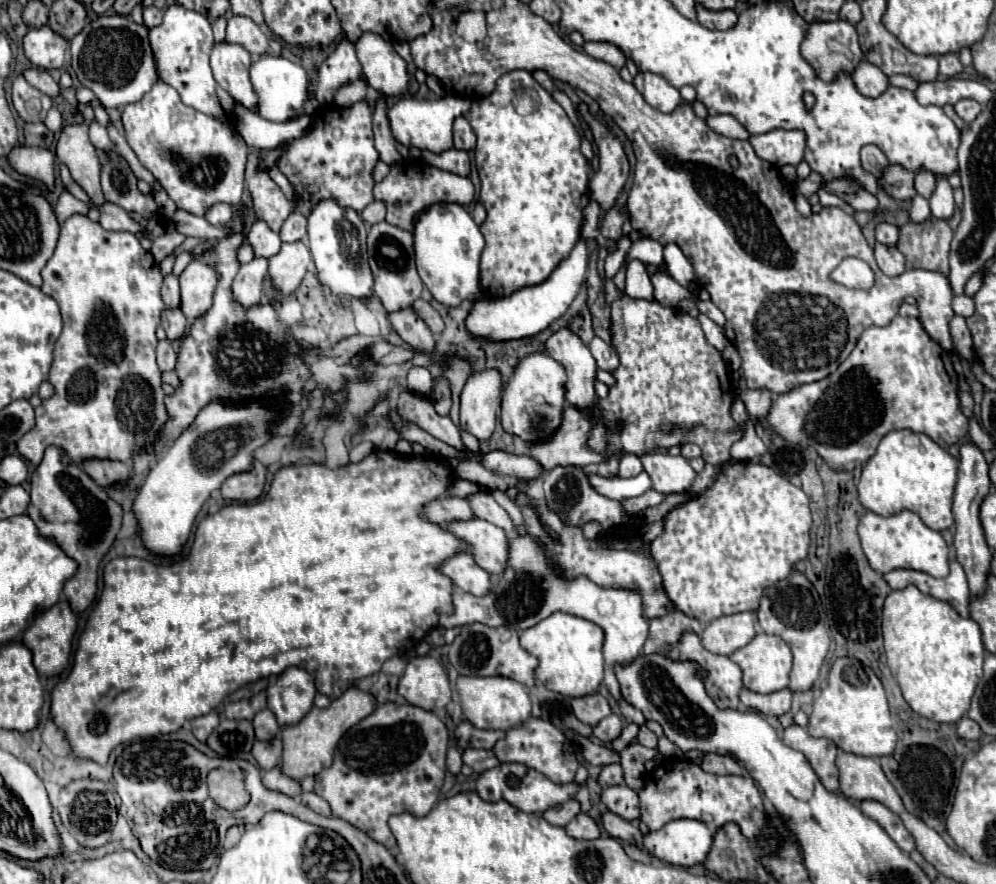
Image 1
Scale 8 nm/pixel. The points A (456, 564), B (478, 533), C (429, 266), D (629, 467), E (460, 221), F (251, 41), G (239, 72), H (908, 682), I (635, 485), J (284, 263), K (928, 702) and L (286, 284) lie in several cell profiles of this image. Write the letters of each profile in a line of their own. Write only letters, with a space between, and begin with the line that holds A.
A
B
C E
D
F
G
H K
I
J L

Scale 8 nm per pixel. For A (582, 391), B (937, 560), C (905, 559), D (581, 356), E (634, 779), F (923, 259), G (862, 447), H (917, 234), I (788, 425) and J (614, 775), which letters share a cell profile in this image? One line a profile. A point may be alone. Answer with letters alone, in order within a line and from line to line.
A D
B C
E
F H
G I
J

